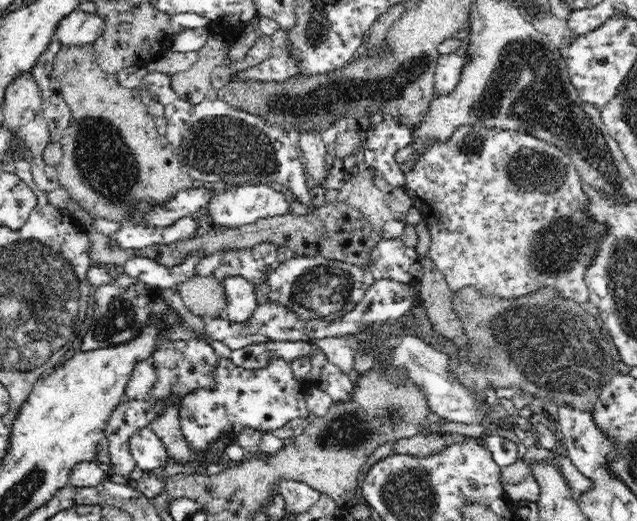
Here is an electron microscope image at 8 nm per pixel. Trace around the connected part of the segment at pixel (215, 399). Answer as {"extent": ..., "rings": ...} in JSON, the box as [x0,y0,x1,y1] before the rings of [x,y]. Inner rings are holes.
{"extent":[178,359,310,450],"rings":[[[221,359],[217,365],[217,371],[215,371],[215,387],[213,389],[195,389],[194,392],[182,398],[182,404],[178,409],[179,422],[191,449],[205,450],[219,438],[236,440],[239,433],[248,428],[270,433],[295,418],[310,419],[306,399],[307,397],[302,393],[302,383],[295,378],[290,363],[284,359],[272,360],[262,370],[242,369],[235,366],[230,359]]]}

